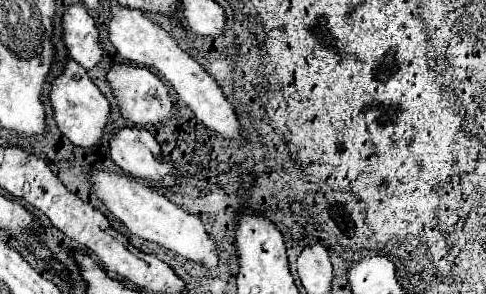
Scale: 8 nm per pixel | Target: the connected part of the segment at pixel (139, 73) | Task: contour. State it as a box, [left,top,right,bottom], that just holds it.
[107,65,175,129]

